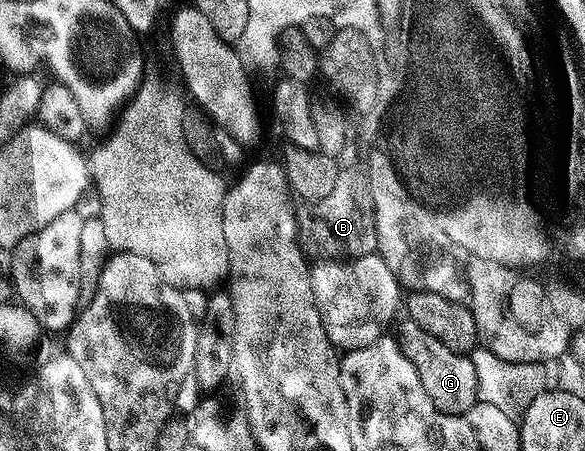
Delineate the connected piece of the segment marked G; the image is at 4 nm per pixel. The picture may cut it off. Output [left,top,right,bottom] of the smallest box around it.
[400,320,479,413]

